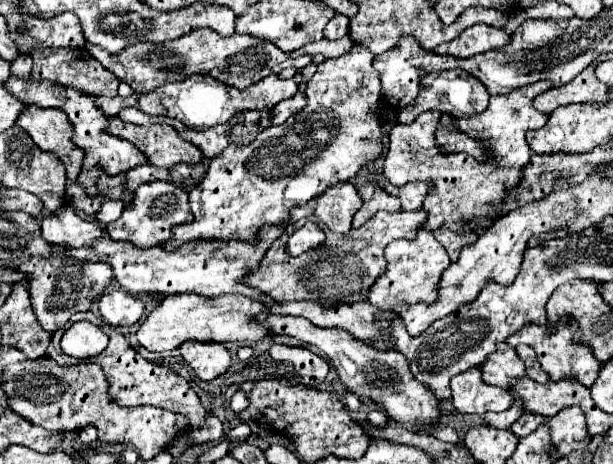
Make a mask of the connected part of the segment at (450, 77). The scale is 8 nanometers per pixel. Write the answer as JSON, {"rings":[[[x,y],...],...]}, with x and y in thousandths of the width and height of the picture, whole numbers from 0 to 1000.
{"rings":[[[731,149],[731,153],[718,153],[718,157],[701,157],[685,175],[685,200],[675,213],[675,226],[659,231],[649,244],[649,261],[653,265],[672,265],[685,244],[698,239],[698,235],[711,235],[711,239],[728,239],[737,244],[741,252],[763,252],[763,248],[777,248],[786,244],[796,231],[799,205],[793,196],[793,188],[770,162],[750,153],[750,149]]]}

